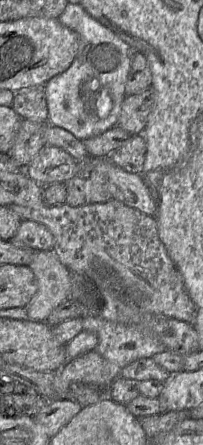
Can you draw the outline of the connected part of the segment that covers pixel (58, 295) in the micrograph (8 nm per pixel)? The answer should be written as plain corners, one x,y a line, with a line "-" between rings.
52,249
36,251
28,266
37,279
38,289
25,307
27,315
33,321
46,321
50,313
69,298
71,272

